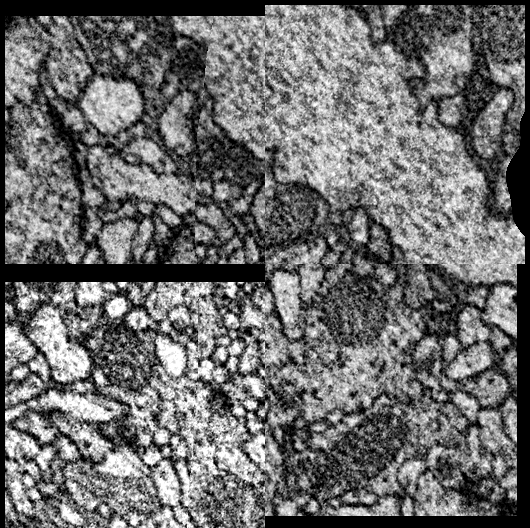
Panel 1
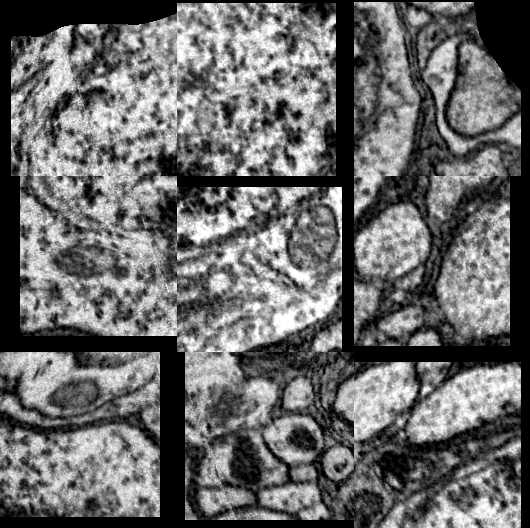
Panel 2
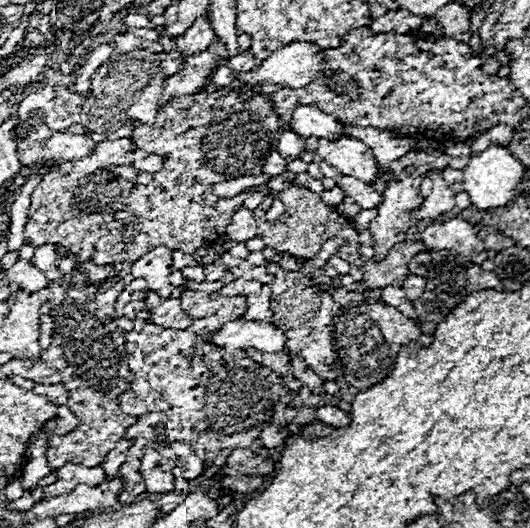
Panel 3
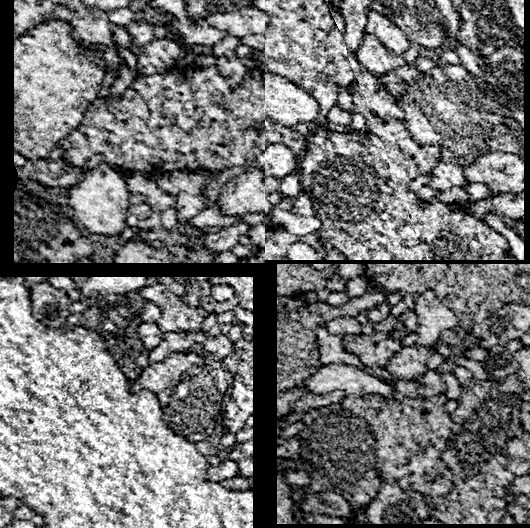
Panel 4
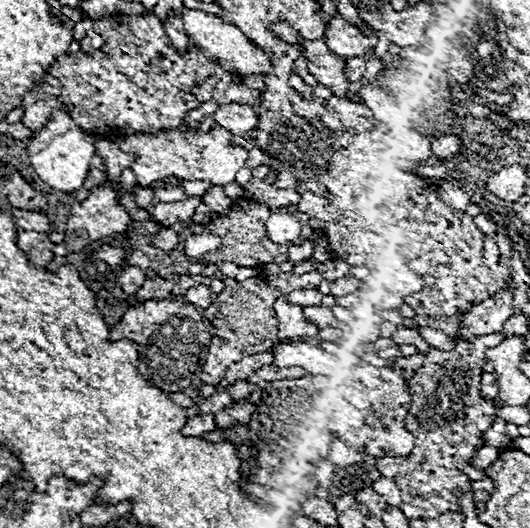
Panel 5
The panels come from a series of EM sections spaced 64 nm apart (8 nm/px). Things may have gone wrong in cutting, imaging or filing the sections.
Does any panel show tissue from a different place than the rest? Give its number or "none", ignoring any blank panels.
2

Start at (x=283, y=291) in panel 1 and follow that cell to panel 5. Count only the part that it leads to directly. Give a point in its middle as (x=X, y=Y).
(x=316, y=360)

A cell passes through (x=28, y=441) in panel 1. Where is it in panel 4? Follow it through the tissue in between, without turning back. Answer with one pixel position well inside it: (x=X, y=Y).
(x=389, y=36)

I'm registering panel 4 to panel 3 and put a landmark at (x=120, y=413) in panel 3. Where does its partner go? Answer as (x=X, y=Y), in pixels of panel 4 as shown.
(x=445, y=497)

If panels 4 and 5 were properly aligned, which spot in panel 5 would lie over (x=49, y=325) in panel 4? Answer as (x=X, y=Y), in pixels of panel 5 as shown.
(x=32, y=269)

